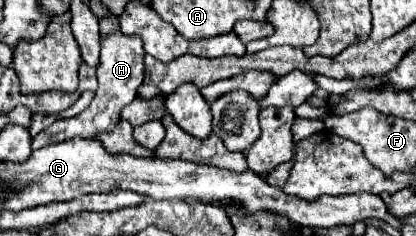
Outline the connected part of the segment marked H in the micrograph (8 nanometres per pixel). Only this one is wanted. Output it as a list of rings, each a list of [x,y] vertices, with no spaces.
[[[116,31],[114,35],[108,35],[102,43],[102,53],[100,53],[100,63],[96,67],[98,75],[98,91],[92,99],[92,103],[78,115],[70,119],[58,119],[54,121],[48,129],[38,133],[32,141],[32,147],[46,147],[52,143],[60,143],[60,139],[72,139],[72,137],[90,137],[94,139],[100,133],[110,133],[118,121],[120,121],[120,111],[126,107],[126,103],[134,101],[138,87],[144,81],[144,49],[142,41],[138,37],[126,37],[122,31]]]

